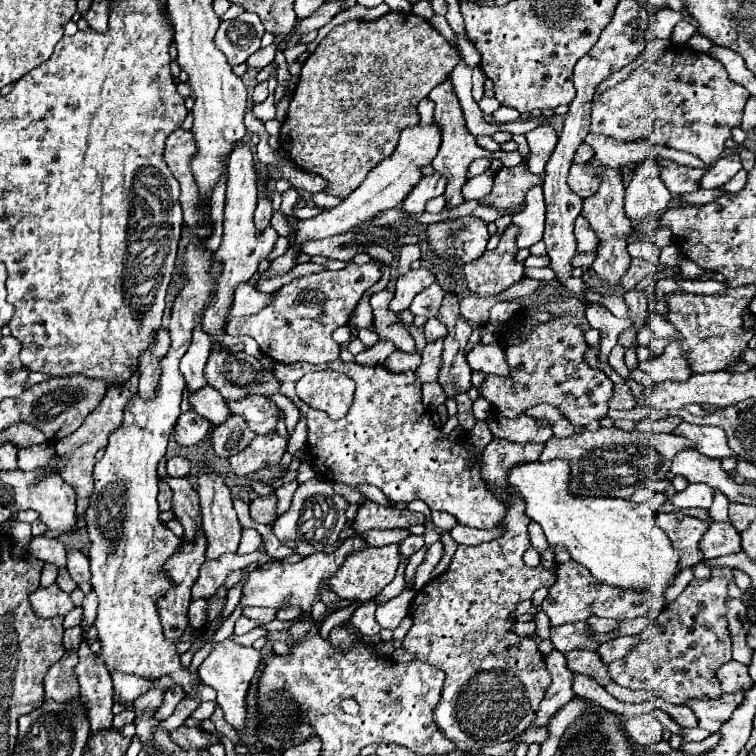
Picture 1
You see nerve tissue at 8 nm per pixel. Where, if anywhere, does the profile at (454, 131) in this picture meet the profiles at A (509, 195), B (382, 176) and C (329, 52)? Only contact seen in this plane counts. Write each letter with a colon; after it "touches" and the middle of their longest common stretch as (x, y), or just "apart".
A: touches (513, 166)
B: touches (440, 140)
C: touches (436, 86)

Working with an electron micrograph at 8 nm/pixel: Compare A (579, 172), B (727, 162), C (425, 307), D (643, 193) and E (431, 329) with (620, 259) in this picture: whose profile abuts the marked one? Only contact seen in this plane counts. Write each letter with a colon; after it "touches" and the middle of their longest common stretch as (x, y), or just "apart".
A: touches (594, 177)
B: apart
C: apart
D: touches (623, 202)
E: apart

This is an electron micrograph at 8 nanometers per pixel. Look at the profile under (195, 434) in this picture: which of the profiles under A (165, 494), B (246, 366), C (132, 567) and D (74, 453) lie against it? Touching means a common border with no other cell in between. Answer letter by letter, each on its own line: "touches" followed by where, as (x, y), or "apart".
A: apart
B: apart
C: touches (176, 422)
D: apart

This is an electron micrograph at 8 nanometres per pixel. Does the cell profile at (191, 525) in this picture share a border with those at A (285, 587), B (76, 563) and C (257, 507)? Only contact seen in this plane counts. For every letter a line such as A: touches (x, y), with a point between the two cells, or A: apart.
A: apart
B: apart
C: apart

